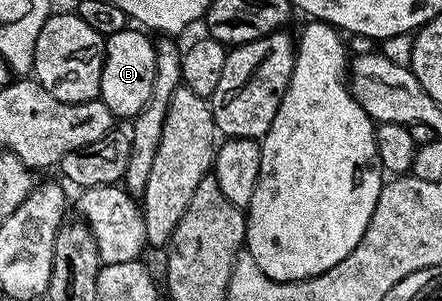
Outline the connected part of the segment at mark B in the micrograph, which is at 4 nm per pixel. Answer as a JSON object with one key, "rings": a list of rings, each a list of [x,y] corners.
{"rings":[[[125,29],[104,40],[104,64],[100,82],[100,99],[117,119],[131,120],[150,101],[154,89],[156,44],[143,30]]]}

